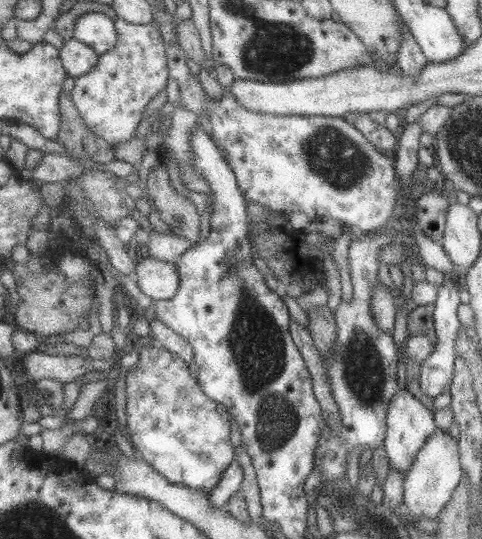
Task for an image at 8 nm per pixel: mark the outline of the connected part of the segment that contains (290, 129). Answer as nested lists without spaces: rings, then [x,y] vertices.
[[[180,36],[174,44],[168,44],[168,55],[172,73],[168,86],[169,103],[192,110],[201,119],[205,116],[210,119],[210,129],[215,132],[215,139],[220,147],[225,148],[225,152],[229,154],[244,196],[248,200],[286,214],[305,212],[311,220],[316,220],[313,216],[315,210],[317,220],[331,217],[349,228],[357,226],[364,234],[389,223],[397,204],[395,157],[378,149],[355,125],[343,117],[279,116],[252,112],[241,105],[229,88],[226,88],[221,100],[213,100],[207,90],[203,90],[199,77],[194,76],[189,64],[190,56],[181,47]]]

